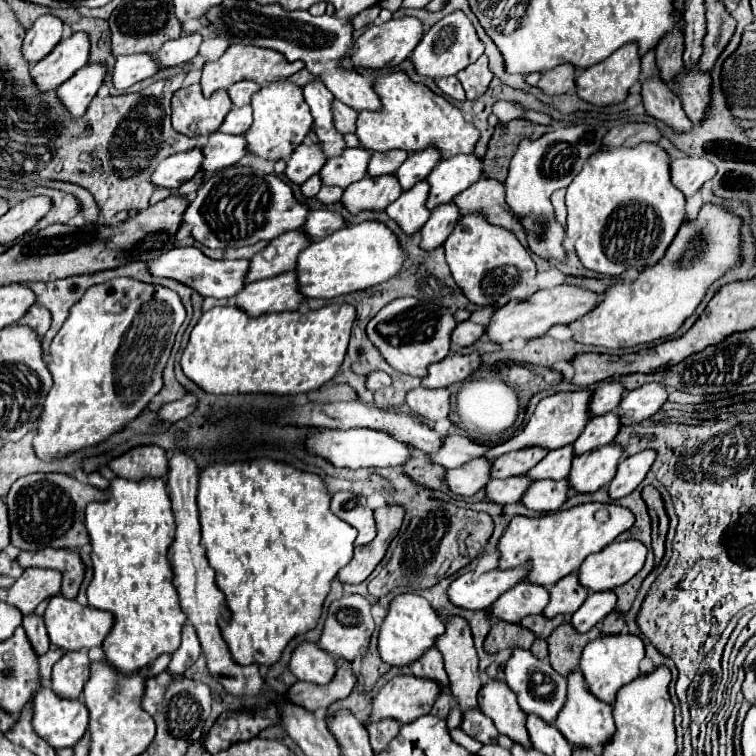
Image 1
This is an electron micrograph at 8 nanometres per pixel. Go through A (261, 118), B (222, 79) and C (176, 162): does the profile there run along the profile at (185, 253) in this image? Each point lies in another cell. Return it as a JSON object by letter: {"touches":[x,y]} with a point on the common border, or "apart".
{"A":"apart","B":"apart","C":"apart"}

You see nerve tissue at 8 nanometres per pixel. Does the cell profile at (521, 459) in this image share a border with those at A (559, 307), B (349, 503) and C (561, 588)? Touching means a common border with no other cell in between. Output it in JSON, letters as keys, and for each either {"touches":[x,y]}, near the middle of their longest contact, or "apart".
{"A":"apart","B":"apart","C":"apart"}

